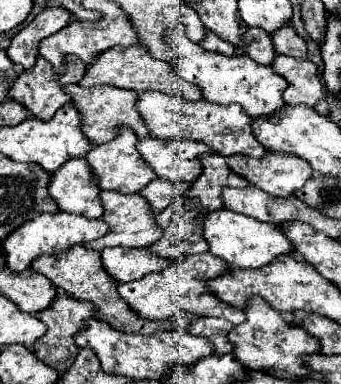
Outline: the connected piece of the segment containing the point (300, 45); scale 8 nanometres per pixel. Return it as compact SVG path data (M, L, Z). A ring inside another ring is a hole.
M290 25L276 29L272 33L272 43L274 43L276 53L300 57L300 59L306 57L306 41L302 37L298 37Z

